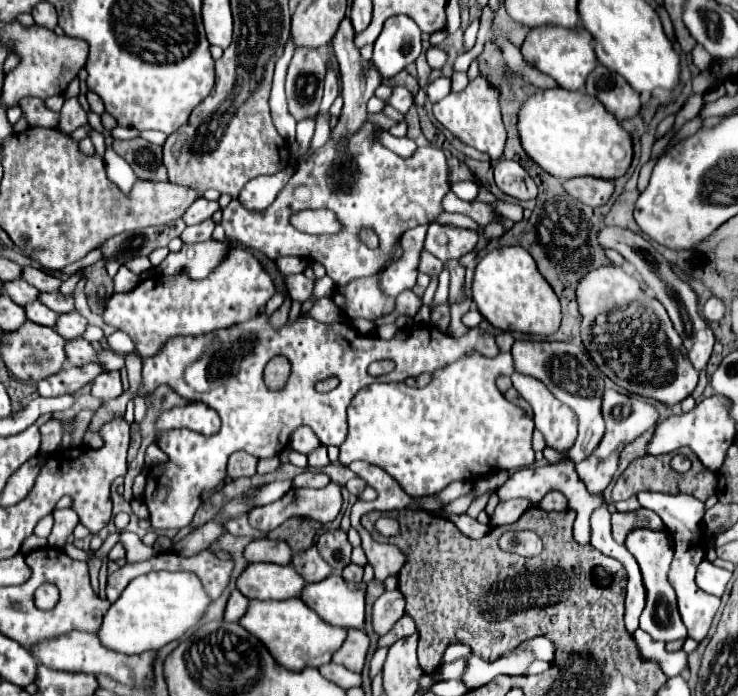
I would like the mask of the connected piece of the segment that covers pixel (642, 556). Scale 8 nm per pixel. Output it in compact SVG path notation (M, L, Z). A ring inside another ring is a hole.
M632 529L626 535L624 541L626 549L634 555L636 563L640 565L642 577L644 577L644 585L648 591L646 597L646 607L640 615L640 629L644 629L650 637L654 637L656 641L676 641L676 639L686 639L686 627L680 619L680 613L676 609L676 595L674 589L668 583L668 569L674 557L674 539L670 537L668 531L652 531L652 529Z

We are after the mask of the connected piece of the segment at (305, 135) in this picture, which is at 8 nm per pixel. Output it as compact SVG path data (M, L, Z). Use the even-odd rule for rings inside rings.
M314 119L300 121L296 127L296 139L298 141L310 141L312 135L314 135Z

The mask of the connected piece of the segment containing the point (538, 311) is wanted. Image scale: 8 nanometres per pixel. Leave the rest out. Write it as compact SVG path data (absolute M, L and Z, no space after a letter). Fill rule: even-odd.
M502 247L490 251L476 265L472 299L482 317L496 329L518 331L536 337L550 337L558 331L562 313L554 289L544 281L532 255L522 247Z

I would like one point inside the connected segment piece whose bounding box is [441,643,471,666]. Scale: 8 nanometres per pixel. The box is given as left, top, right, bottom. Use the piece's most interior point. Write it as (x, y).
(454, 651)

